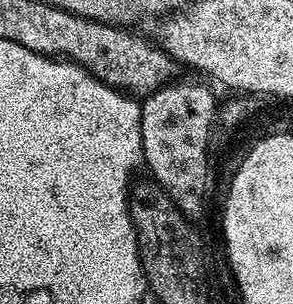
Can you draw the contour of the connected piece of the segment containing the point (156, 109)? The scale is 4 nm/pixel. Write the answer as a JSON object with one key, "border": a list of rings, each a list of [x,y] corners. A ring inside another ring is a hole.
{"border":[[[170,80],[148,95],[141,107],[141,152],[144,165],[153,173],[152,181],[186,216],[194,216],[205,202],[205,181],[209,178],[209,126],[215,99],[201,82]]]}

